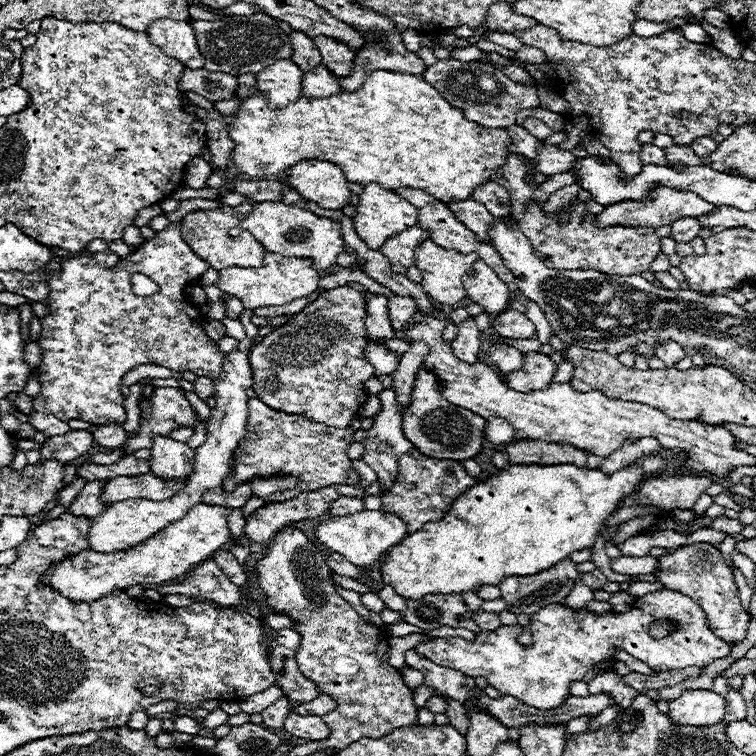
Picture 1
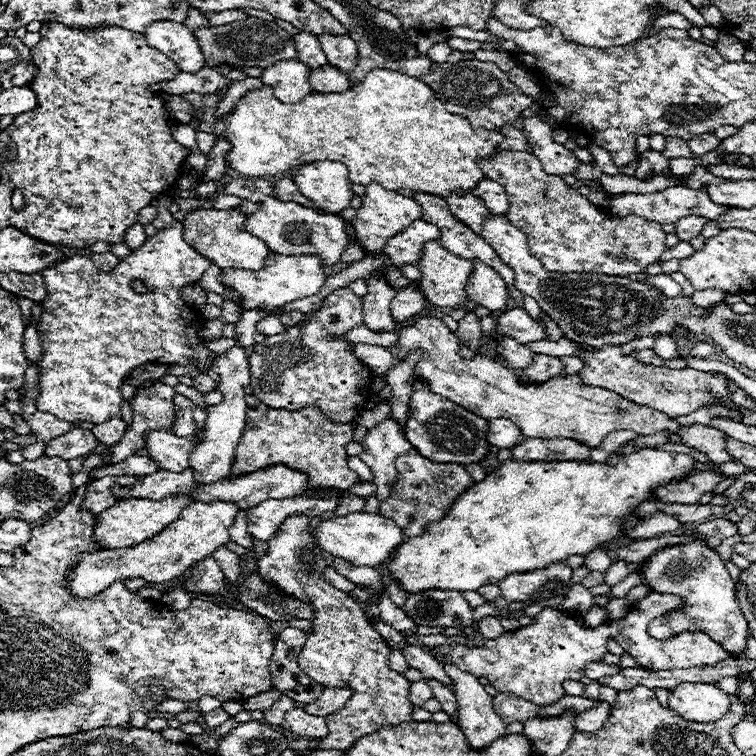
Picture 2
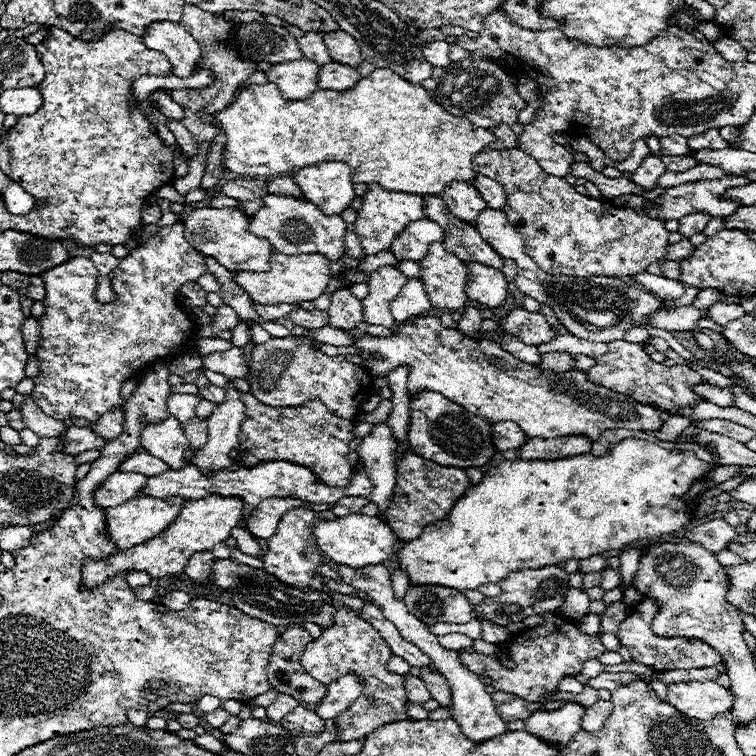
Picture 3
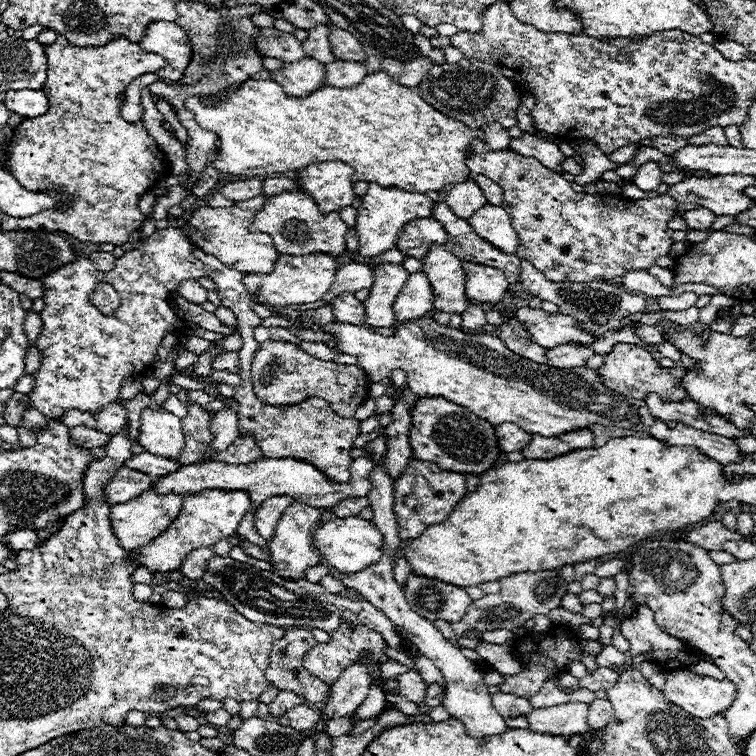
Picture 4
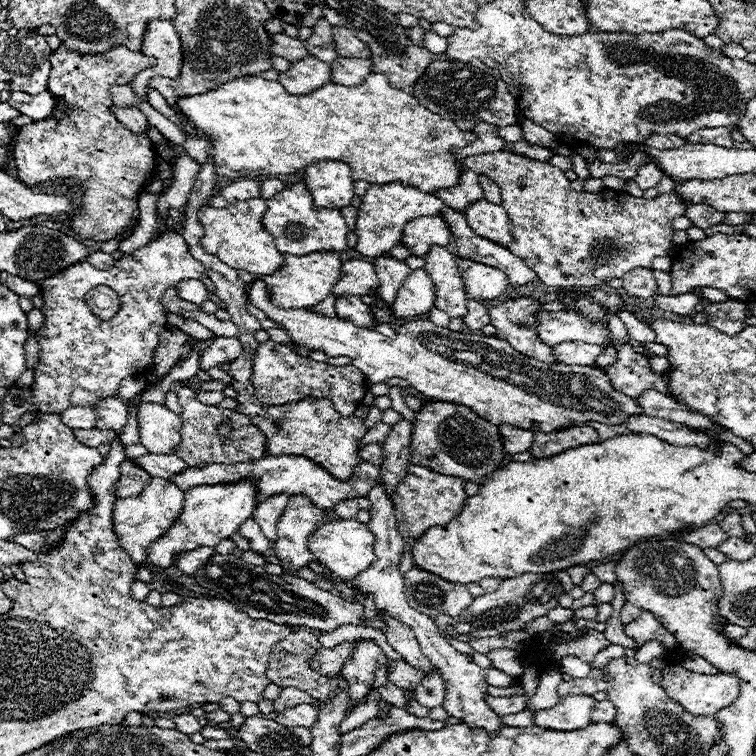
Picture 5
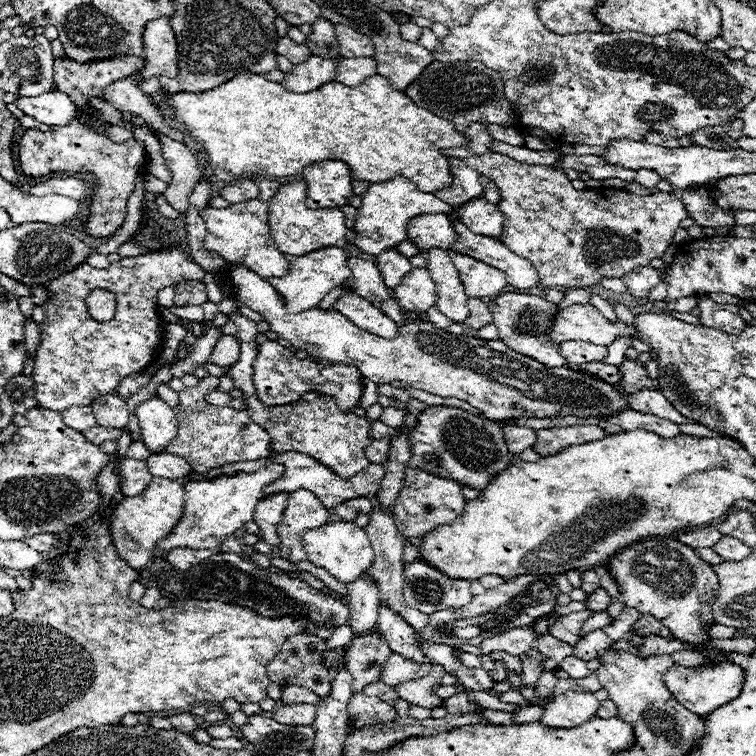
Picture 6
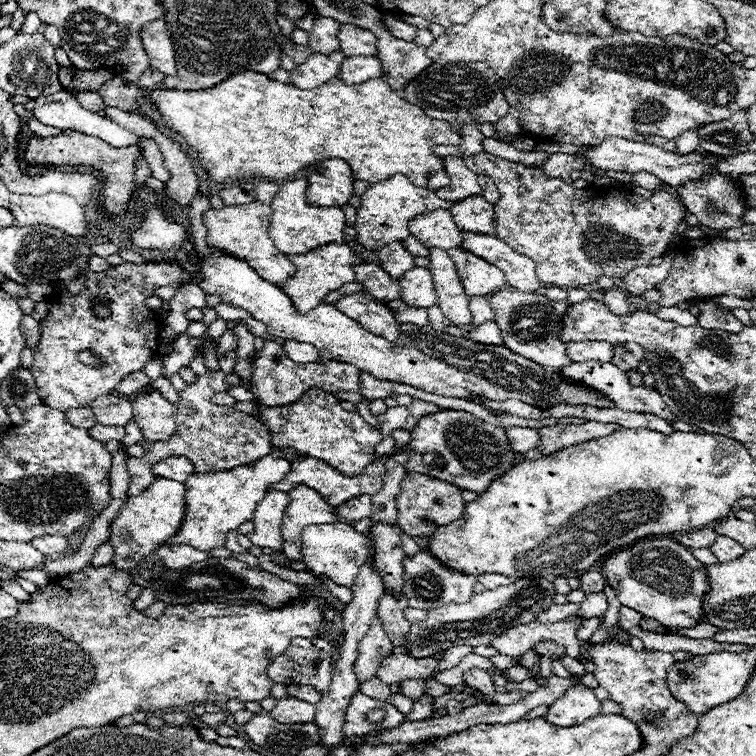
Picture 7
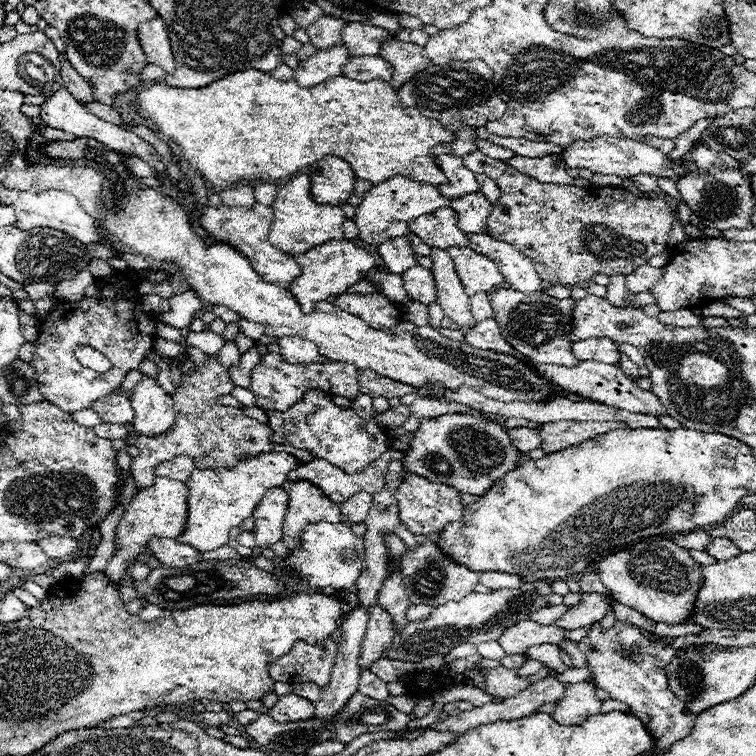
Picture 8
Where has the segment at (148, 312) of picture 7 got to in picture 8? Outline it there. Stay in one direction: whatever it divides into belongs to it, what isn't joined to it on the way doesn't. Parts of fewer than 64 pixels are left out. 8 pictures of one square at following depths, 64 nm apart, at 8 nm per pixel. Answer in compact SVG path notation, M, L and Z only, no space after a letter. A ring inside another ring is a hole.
M116 270L110 276L94 278L94 284L98 288L98 296L88 298L82 296L76 302L58 302L56 308L46 316L40 326L40 336L36 340L36 352L32 356L32 368L36 370L36 380L40 394L44 400L60 406L64 412L84 410L90 408L94 400L104 398L112 394L116 388L120 388L124 376L130 370L138 370L142 360L148 358L148 354L154 348L154 336L156 328L152 320L138 320L136 308L140 306L134 298L120 298L122 290L136 288L140 280L148 280L152 284L164 284L170 280L170 274L166 272L152 272L152 270ZM76 346L90 346L98 352L102 352L110 362L112 368L108 372L94 372L86 366L80 366L80 362L74 356Z

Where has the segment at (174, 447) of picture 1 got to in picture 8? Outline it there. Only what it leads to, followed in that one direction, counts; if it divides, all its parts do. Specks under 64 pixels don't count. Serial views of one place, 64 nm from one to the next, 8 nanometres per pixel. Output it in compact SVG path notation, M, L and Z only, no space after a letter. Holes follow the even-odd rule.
M144 376L130 394L134 408L134 430L156 436L166 434L174 422L174 400L156 384L154 378Z

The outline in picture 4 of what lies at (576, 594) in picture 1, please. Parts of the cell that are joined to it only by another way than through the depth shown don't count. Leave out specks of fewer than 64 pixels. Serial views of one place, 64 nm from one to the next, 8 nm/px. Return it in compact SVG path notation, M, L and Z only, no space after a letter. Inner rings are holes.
M566 594L562 598L562 604L560 606L564 610L568 610L568 612L574 612L574 614L580 614L584 610L584 604L580 602L580 596L576 596L576 594Z

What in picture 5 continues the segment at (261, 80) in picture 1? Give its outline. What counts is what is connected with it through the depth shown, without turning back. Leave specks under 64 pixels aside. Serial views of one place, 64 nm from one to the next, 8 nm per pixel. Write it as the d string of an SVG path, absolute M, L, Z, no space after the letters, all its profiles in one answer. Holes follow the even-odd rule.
M308 56L292 64L286 72L280 72L278 82L288 94L308 94L330 82L330 66L314 56Z

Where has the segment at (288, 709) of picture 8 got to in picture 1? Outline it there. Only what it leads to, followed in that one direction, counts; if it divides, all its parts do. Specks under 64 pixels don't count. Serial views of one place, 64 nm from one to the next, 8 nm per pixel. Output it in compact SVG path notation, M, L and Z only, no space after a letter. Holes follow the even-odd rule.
M290 712L286 716L284 728L296 736L296 738L306 738L306 740L326 740L330 736L330 728L324 724L320 716L300 716Z

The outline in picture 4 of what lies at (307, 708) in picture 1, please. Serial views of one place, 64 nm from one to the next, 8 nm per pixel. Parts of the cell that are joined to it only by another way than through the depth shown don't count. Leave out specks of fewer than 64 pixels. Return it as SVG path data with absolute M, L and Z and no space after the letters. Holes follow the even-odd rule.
M354 664L346 668L340 678L330 686L330 698L322 708L322 718L342 718L352 714L368 696L370 676L364 664Z

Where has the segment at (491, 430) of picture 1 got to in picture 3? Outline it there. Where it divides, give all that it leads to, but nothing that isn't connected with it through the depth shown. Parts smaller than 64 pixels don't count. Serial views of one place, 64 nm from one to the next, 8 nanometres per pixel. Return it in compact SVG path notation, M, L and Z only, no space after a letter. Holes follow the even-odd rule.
M510 420L492 422L492 442L498 450L516 450L526 442L526 434L522 428Z

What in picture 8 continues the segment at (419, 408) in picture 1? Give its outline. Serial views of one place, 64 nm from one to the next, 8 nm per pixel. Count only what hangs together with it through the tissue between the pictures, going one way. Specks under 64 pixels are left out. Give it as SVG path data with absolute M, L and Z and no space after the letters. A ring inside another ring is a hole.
M444 414L430 420L420 420L404 456L406 472L424 476L432 482L448 484L460 492L484 496L496 480L518 466L520 452L510 444L508 430L476 418L472 414Z

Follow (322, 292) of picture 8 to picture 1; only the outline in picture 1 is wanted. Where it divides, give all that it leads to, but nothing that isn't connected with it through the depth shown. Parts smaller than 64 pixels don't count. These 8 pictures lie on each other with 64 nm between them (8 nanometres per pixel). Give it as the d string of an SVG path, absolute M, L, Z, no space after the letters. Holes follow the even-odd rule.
M274 252L264 254L264 266L260 268L222 268L218 270L216 286L242 300L246 310L256 310L264 306L284 306L296 298L304 298L318 288L318 272L312 268L312 260L306 258L286 258Z

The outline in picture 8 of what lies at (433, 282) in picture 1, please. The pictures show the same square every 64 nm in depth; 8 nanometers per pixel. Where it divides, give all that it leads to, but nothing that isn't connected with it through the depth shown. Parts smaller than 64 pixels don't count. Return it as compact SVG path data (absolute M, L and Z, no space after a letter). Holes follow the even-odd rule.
M432 248L430 258L434 262L432 274L434 274L436 290L438 290L436 302L442 306L444 314L454 324L458 324L460 328L472 328L476 324L476 320L470 312L468 294L464 292L464 286L454 270L452 258L446 254L446 250L440 250L440 248Z

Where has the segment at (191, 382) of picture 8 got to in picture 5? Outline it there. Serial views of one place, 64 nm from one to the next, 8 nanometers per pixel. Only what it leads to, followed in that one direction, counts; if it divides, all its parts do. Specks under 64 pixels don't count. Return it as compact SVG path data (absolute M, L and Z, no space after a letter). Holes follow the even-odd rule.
M180 388L176 392L178 400L180 400L180 406L182 406L182 414L180 414L180 420L182 420L182 442L180 446L176 448L178 456L188 462L188 466L206 466L206 464L236 464L236 462L252 462L252 460L258 460L258 458L264 458L266 456L266 450L264 450L264 434L252 426L248 422L248 418L244 418L244 414L240 412L234 412L234 410L220 410L216 406L206 406L202 402L196 400L196 392L190 390L190 388ZM224 418L230 418L232 420L232 434L222 442L222 436L218 434L218 424L224 420ZM130 460L122 462L120 464L120 478L114 486L114 496L120 500L120 498L132 498L132 496L138 496L146 484L152 480L152 476L148 472L144 472L140 466L132 464Z

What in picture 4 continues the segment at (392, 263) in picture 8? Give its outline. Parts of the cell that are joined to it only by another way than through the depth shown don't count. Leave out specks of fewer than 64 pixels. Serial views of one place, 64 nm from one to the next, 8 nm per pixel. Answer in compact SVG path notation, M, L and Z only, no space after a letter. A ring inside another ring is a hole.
M378 264L374 268L374 286L370 288L370 296L364 302L366 324L386 328L396 324L392 304L406 280L408 272L400 264Z

